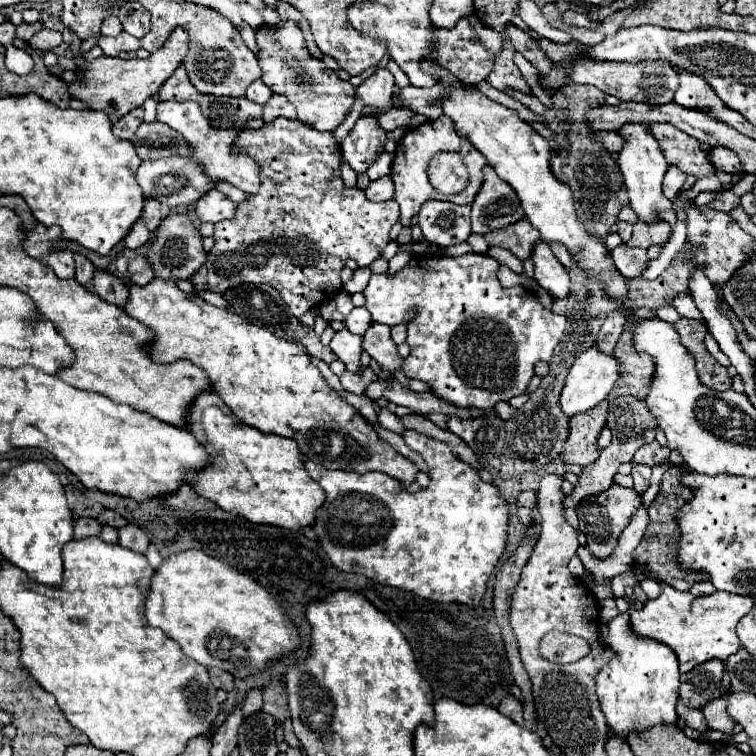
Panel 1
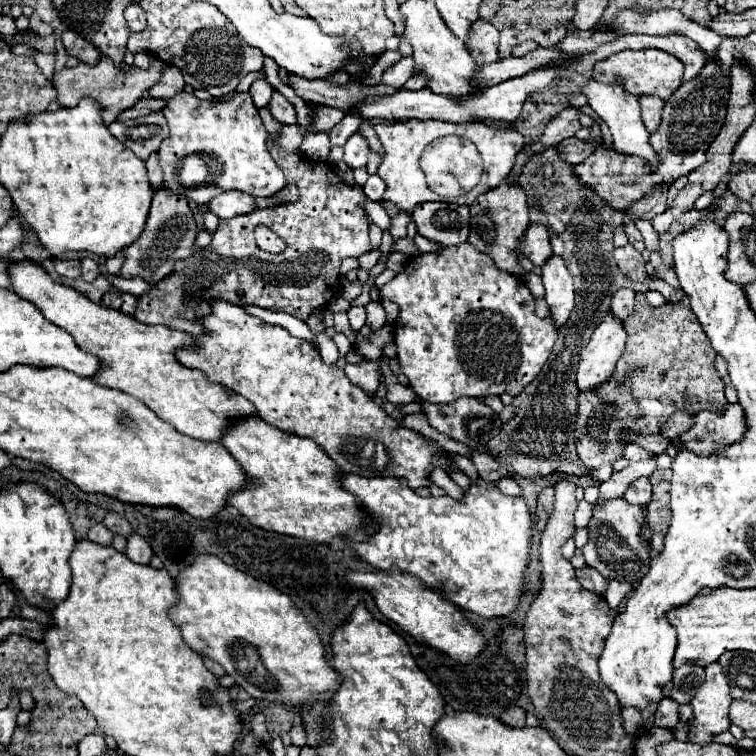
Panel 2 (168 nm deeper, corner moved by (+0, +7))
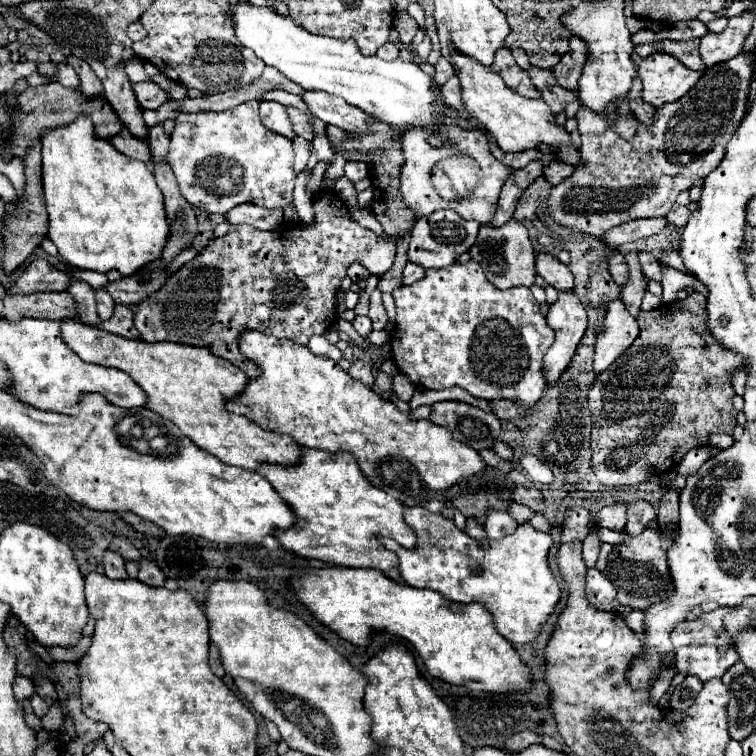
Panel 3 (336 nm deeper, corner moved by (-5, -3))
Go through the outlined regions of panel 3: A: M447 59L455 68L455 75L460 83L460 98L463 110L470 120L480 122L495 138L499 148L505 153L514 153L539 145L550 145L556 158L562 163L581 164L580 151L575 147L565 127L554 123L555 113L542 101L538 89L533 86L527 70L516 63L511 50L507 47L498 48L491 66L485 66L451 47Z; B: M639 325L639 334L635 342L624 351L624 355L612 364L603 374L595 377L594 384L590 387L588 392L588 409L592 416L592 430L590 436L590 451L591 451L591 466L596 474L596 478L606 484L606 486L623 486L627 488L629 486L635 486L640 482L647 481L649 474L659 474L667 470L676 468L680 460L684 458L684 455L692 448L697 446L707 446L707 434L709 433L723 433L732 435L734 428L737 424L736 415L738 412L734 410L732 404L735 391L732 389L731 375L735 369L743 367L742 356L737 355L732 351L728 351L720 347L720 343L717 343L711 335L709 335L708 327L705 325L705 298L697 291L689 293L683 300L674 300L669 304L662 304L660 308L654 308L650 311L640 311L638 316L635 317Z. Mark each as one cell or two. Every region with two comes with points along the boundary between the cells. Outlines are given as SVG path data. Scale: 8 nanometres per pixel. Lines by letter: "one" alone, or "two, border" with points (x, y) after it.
A: two, border (488, 67), (515, 93), (524, 97), (540, 99)
B: one

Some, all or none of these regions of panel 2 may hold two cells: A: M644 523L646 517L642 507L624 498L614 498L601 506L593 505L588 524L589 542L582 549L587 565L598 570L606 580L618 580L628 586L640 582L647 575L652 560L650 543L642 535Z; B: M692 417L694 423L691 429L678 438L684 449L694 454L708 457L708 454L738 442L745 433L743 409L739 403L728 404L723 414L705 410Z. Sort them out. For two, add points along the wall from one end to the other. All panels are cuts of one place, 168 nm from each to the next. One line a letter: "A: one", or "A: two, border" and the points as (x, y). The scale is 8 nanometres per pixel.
A: one
B: one

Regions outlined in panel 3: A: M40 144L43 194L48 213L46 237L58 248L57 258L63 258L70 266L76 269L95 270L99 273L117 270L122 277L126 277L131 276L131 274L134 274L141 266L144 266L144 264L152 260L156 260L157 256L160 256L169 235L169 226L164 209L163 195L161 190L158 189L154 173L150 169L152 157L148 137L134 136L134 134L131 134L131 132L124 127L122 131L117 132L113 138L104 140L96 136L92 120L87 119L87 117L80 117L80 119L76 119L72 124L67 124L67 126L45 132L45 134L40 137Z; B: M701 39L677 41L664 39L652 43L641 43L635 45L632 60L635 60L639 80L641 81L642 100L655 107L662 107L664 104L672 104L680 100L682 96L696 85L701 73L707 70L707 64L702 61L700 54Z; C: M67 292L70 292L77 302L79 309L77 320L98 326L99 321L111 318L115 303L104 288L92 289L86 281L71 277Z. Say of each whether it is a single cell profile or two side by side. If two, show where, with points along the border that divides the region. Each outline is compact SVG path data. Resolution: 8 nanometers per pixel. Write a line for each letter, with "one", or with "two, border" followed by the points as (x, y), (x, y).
A: two, border (111, 139), (110, 142), (125, 155), (149, 164)
B: two, border (634, 53), (641, 57), (655, 52), (667, 53), (701, 72)
C: two, border (95, 289), (94, 299), (99, 320)

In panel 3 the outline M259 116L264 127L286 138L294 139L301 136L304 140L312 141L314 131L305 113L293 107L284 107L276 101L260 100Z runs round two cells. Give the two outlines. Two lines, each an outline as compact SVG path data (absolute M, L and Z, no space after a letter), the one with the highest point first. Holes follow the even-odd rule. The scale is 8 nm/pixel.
M260 100L259 116L264 127L286 138L294 139L292 123L289 123L287 107L276 101Z
M287 107L287 115L289 123L292 123L292 127L294 132L296 132L296 135L301 136L304 140L312 141L315 133L312 129L310 121L306 118L305 113L299 109Z

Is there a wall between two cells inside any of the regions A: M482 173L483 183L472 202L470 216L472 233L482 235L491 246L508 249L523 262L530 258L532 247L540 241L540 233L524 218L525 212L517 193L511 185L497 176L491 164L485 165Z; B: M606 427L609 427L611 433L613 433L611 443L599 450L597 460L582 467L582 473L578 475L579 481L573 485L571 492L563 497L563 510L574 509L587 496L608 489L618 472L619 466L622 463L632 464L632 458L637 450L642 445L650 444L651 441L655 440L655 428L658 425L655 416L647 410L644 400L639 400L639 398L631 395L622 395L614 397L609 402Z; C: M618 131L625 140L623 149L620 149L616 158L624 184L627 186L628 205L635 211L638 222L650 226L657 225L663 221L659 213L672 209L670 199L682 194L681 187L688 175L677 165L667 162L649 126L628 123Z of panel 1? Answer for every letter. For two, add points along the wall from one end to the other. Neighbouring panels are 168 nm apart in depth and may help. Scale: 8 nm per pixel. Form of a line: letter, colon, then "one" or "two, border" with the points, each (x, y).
A: two, border (523, 218), (521, 217), (505, 227), (487, 231), (482, 236)
B: one
C: two, border (670, 164), (664, 172), (661, 181), (662, 193), (669, 200)

